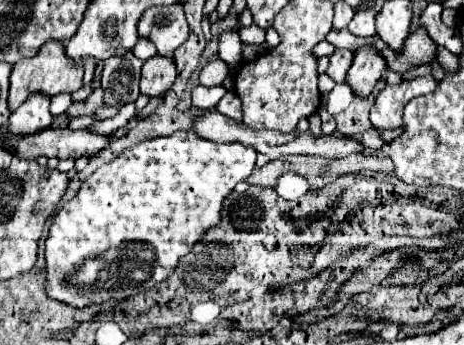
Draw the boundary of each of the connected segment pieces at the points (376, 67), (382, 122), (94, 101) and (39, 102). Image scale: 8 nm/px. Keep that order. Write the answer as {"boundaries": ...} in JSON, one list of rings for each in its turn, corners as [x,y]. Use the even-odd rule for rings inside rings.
{"boundaries":[[[[361,47],[357,49],[355,57],[353,57],[353,65],[347,71],[345,83],[351,87],[351,91],[361,97],[367,99],[375,87],[375,83],[383,77],[387,65],[385,59],[379,55],[377,49],[373,47]]],[[[433,75],[415,77],[411,81],[403,81],[401,85],[387,85],[375,105],[371,107],[371,123],[377,131],[397,129],[403,125],[403,107],[413,97],[421,97],[427,93],[433,93],[437,89],[437,81]]],[[[95,89],[83,103],[75,103],[69,107],[67,111],[67,117],[69,119],[75,119],[75,117],[81,117],[81,115],[91,115],[93,111],[97,109],[103,109],[103,89]]],[[[41,93],[29,95],[29,99],[9,117],[9,133],[13,135],[33,135],[37,131],[49,129],[53,115],[49,111],[49,97]]]]}

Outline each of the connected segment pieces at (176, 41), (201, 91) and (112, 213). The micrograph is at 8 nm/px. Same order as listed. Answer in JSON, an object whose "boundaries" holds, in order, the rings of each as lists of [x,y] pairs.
{"boundaries":[[[[183,3],[169,7],[151,7],[137,23],[139,37],[155,43],[159,55],[171,55],[189,37],[189,25],[183,13]]],[[[197,85],[193,89],[193,105],[197,105],[199,109],[213,109],[225,93],[227,91],[221,85],[215,85],[215,87]]],[[[189,129],[189,133],[185,131],[177,131],[169,137],[157,137],[157,139],[147,139],[147,141],[141,141],[129,149],[125,149],[119,157],[115,157],[111,163],[107,165],[101,165],[89,179],[87,179],[87,185],[83,183],[79,193],[63,205],[63,209],[55,215],[55,221],[51,225],[51,231],[49,231],[49,237],[45,241],[45,271],[47,271],[47,283],[45,283],[45,293],[51,297],[51,299],[57,299],[61,303],[67,303],[67,305],[73,305],[77,309],[81,307],[87,307],[91,303],[107,303],[111,299],[127,299],[127,297],[135,297],[137,293],[141,291],[147,291],[151,287],[155,287],[155,283],[161,283],[165,281],[173,269],[177,267],[179,259],[183,255],[187,255],[191,251],[191,247],[199,241],[205,239],[205,233],[219,225],[221,223],[221,209],[223,209],[223,199],[233,191],[233,187],[237,183],[241,183],[243,179],[247,179],[255,169],[255,151],[253,147],[245,147],[245,145],[239,145],[239,143],[211,143],[211,141],[205,141],[201,139],[197,133],[193,133]]]]}

